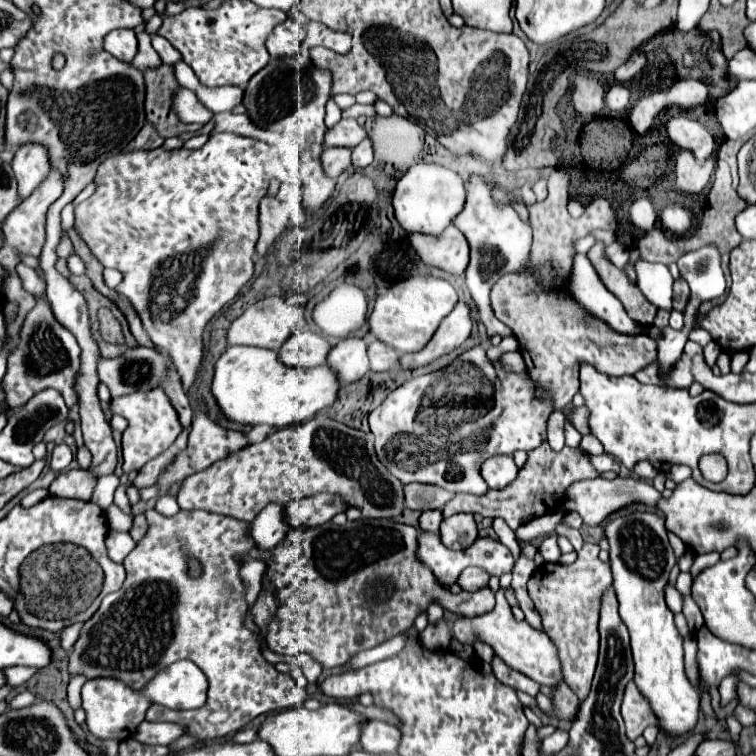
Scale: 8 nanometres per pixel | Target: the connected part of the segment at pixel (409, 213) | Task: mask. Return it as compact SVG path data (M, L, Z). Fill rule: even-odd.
M418 163L412 165L398 179L392 195L392 207L394 207L394 217L402 229L438 235L444 231L444 227L452 225L452 219L462 211L464 199L466 199L466 189L458 173L442 165Z

